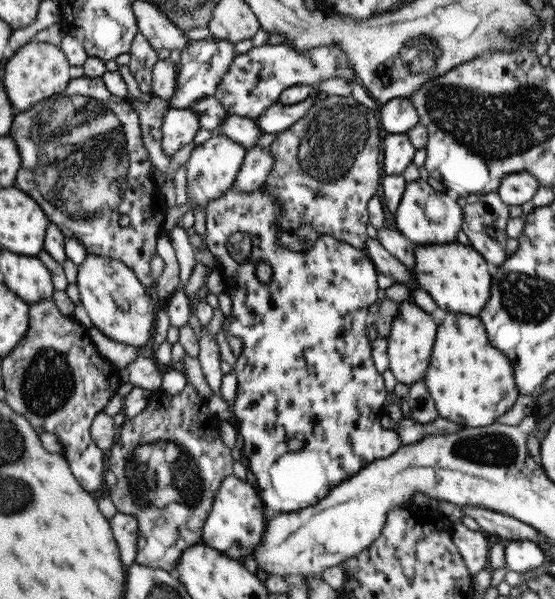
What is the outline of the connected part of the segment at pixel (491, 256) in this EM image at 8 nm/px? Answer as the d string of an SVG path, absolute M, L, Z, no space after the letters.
M496 191L479 195L478 200L464 206L461 230L466 234L468 244L482 255L482 259L491 269L497 269L508 256L504 248L505 240L508 238L504 233L504 227L508 218L507 204L499 199Z

